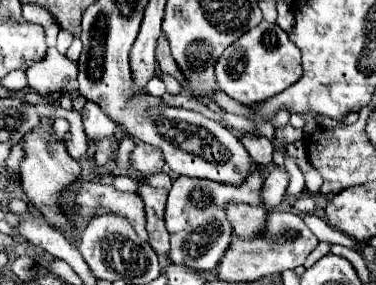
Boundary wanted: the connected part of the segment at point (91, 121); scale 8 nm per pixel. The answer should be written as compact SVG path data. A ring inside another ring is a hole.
M88 102L80 110L80 114L82 114L82 122L84 122L84 134L90 142L116 134L116 124L94 102Z

